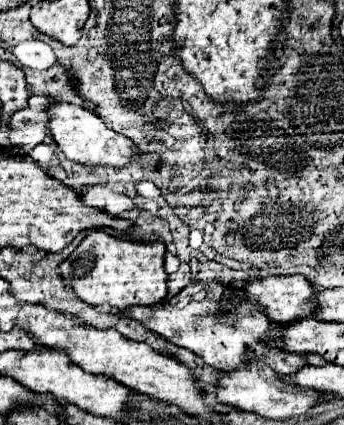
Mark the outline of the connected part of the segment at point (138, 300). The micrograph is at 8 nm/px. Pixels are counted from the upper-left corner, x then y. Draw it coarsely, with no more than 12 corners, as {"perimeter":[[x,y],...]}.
{"perimeter":[[94,230],[60,264],[86,304],[166,298],[162,240]]}

